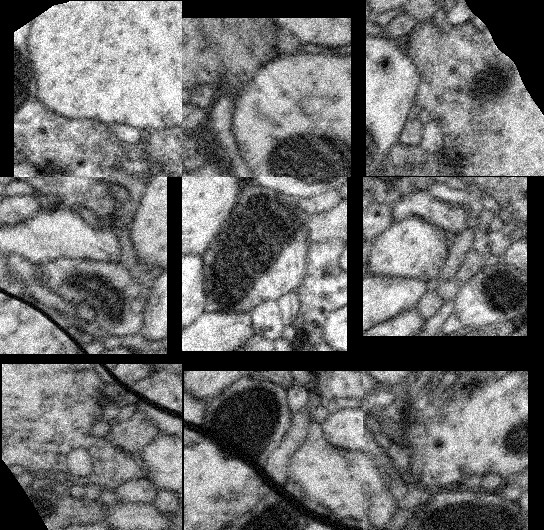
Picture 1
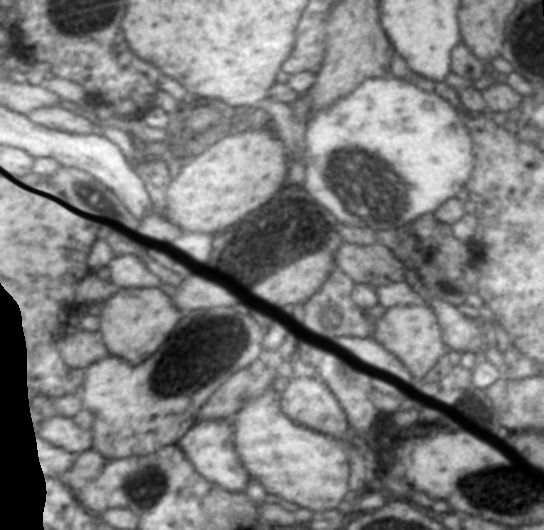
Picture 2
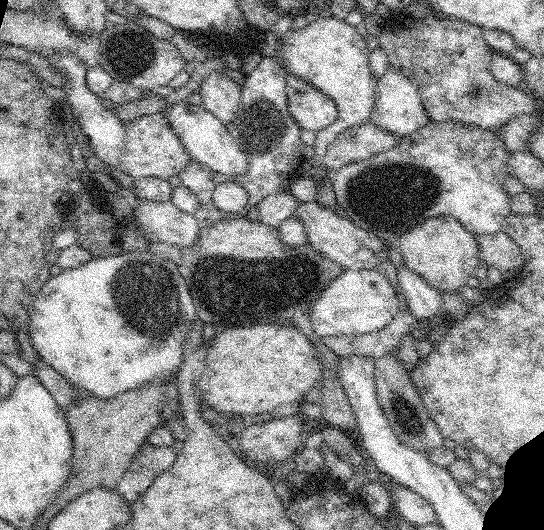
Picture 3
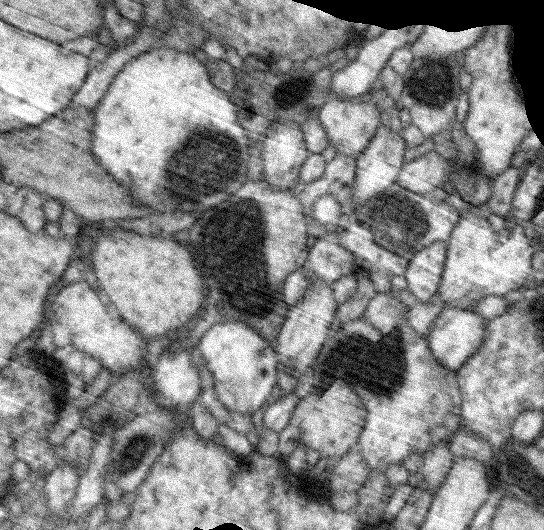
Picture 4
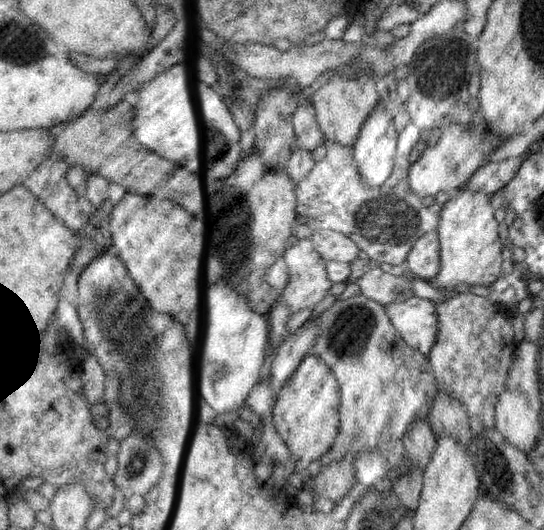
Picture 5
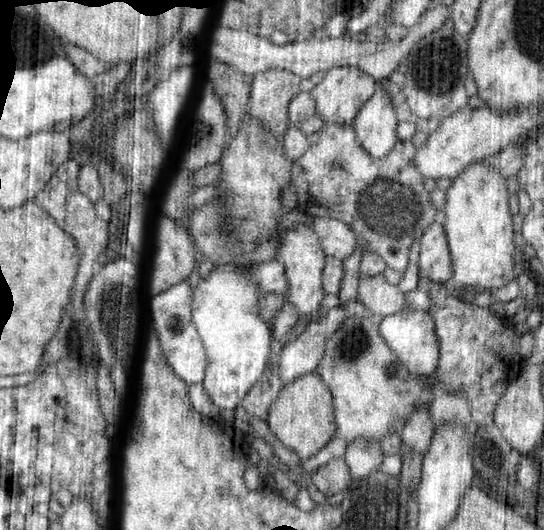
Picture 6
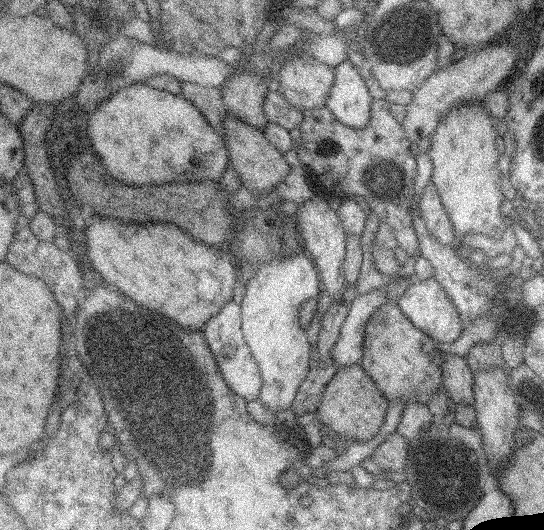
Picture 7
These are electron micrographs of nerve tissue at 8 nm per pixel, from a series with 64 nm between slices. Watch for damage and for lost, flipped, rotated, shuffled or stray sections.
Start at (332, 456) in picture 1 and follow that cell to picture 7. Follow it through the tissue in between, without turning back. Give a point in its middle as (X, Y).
(465, 172)

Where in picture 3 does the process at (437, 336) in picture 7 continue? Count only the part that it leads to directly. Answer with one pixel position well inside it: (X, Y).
(398, 109)

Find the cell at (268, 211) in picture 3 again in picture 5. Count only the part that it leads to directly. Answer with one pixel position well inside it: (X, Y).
(337, 248)

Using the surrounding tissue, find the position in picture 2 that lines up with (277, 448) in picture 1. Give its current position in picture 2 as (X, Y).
(227, 386)

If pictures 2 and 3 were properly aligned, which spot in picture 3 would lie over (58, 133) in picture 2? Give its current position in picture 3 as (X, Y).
(409, 482)

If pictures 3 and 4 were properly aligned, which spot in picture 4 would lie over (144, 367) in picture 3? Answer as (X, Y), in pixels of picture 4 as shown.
(124, 181)

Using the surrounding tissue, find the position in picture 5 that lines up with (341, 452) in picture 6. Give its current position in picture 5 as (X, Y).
(343, 453)

